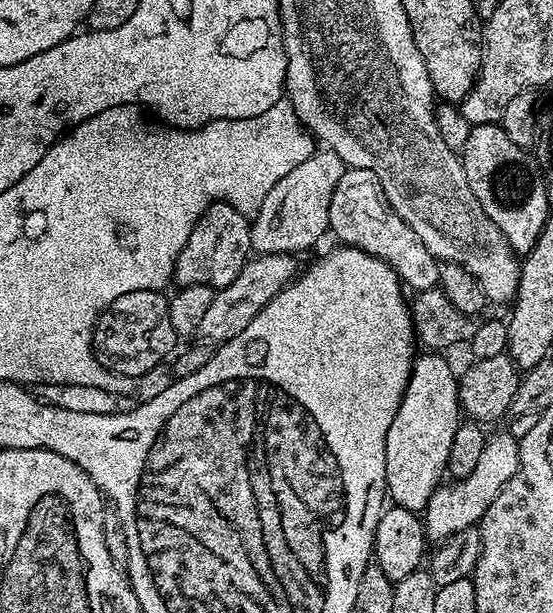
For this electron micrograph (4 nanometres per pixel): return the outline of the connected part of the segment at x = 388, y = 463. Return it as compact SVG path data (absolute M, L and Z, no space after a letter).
M429 350L424 354L418 355L413 361L413 370L409 374L409 381L405 387L405 397L399 402L399 410L395 414L395 418L391 422L391 430L387 430L387 438L385 439L385 491L388 499L392 501L398 508L406 508L418 514L424 513L427 502L431 498L431 494L435 494L435 490L441 487L447 476L449 463L447 462L447 454L451 454L451 441L455 438L455 430L463 422L463 413L461 403L457 397L457 381L458 373L449 369L449 364L444 360L444 355L438 354L436 351Z

